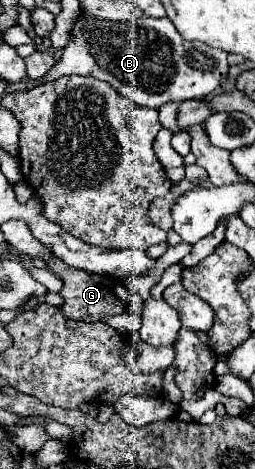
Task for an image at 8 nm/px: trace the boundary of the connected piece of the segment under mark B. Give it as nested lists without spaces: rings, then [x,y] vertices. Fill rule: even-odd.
[[[78,17],[70,39],[62,59],[46,73],[50,81],[56,81],[62,75],[92,75],[144,107],[158,109],[170,101],[182,103],[206,97],[220,87],[220,81],[228,73],[228,53],[204,43],[188,43],[168,17],[142,17],[134,23]],[[194,51],[198,53],[198,61],[194,59]]]

